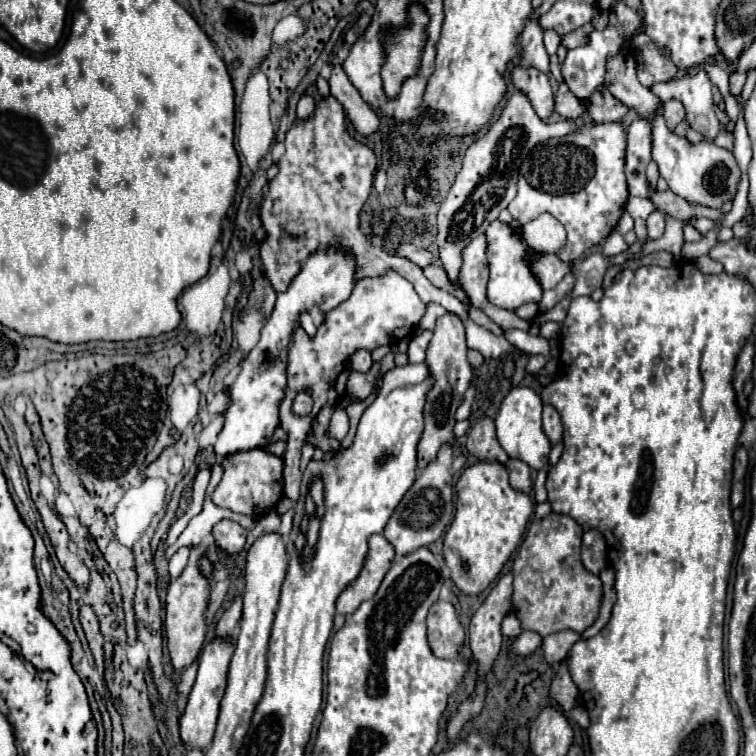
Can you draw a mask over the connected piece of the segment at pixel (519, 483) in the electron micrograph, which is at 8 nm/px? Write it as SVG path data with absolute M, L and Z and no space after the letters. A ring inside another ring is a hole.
M508 460L506 470L510 474L510 486L516 490L530 492L532 490L532 480L530 480L530 468L520 462L520 460Z

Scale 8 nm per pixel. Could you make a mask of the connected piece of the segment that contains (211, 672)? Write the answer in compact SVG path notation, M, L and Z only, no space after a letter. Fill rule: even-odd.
M224 640L208 642L200 652L198 676L196 676L196 682L192 686L188 704L186 704L182 720L180 720L180 738L182 738L182 744L190 750L206 750L212 744L216 718L220 712L220 700L226 690L226 674L228 674L228 664L230 664L232 652L234 652L234 646Z

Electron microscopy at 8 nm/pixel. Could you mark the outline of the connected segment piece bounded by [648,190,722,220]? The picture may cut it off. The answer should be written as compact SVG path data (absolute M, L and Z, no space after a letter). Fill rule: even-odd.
M666 190L666 192L652 192L648 196L648 200L662 210L664 214L676 218L676 220L690 220L694 216L706 216L712 220L718 220L722 216L720 210L712 210L712 208L704 208L704 206L692 206L686 200L682 200L680 196L676 196L674 192Z

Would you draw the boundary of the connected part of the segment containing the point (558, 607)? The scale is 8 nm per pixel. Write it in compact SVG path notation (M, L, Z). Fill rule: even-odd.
M554 512L530 524L512 564L514 592L512 610L508 612L520 620L524 630L548 636L568 628L582 634L598 618L602 582L598 576L584 570L580 562L582 532L584 530L570 516Z

